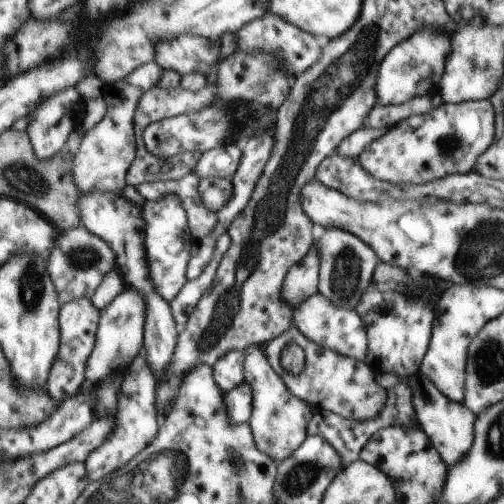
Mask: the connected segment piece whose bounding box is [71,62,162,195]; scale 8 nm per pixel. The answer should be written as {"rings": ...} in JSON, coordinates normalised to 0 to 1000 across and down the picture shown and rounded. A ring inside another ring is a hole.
{"rings":[[[310,123],[286,127],[262,143],[258,155],[232,165],[214,165],[202,192],[214,208],[210,228],[187,254],[163,270],[161,290],[143,325],[143,345],[153,381],[171,387],[188,379],[220,379],[234,387],[248,373],[248,351],[268,313],[266,228],[280,192],[312,171],[321,139]]]}

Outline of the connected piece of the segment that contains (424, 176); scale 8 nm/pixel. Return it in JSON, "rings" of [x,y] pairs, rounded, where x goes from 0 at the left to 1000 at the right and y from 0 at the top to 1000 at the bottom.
{"rings":[[[970,196],[879,204],[841,228],[821,228],[774,252],[712,308],[716,331],[782,369],[841,365],[887,347],[938,339],[946,315],[980,286],[980,218]]]}

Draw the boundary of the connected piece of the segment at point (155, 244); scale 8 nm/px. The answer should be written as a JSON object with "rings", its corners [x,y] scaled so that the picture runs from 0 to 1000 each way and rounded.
{"rings":[[[333,385],[317,397],[290,399],[280,409],[280,433],[288,450],[288,516],[298,558],[308,579],[333,599],[347,593],[373,560],[369,536],[381,514],[381,464],[375,460],[373,421],[361,397],[345,385]]]}

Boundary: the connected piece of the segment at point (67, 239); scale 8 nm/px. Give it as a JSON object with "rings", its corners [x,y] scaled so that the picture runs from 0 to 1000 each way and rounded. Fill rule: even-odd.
{"rings":[[[165,446],[127,458],[109,492],[91,508],[97,548],[119,591],[119,605],[127,607],[165,589],[179,593],[200,565],[200,558],[208,554],[208,546],[232,532],[230,518],[232,508],[216,486],[198,470],[179,464]]]}

